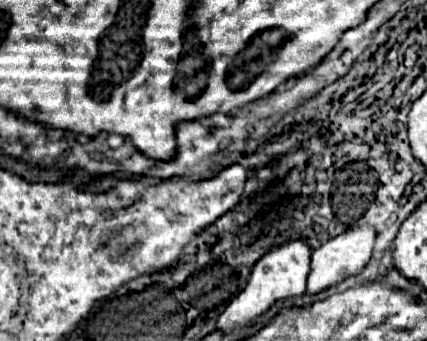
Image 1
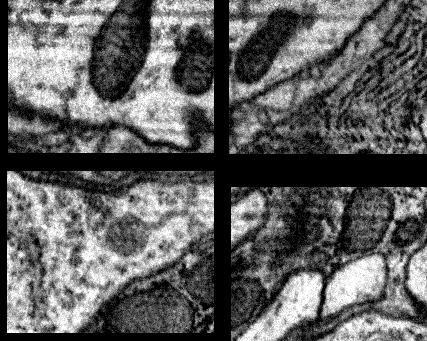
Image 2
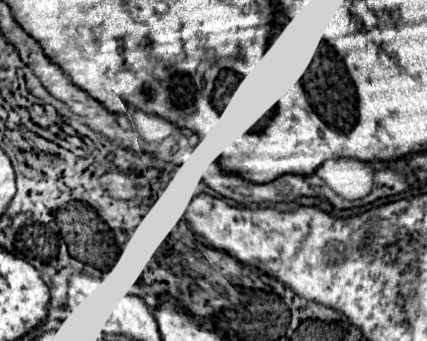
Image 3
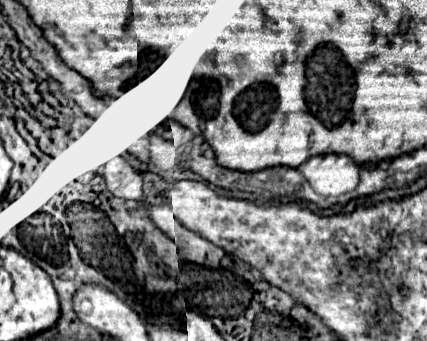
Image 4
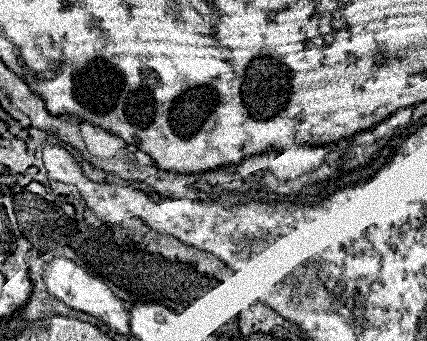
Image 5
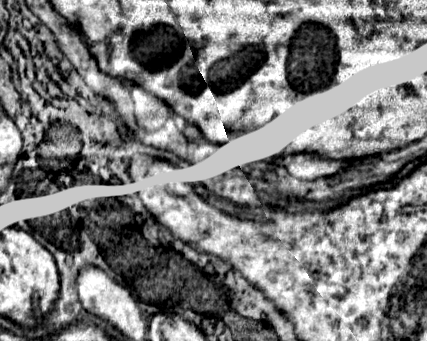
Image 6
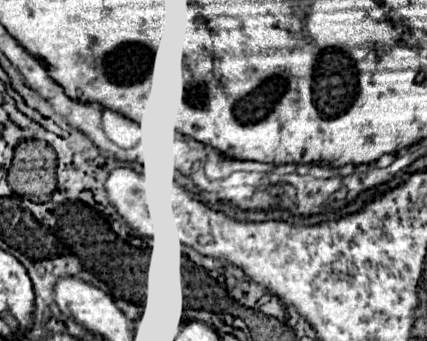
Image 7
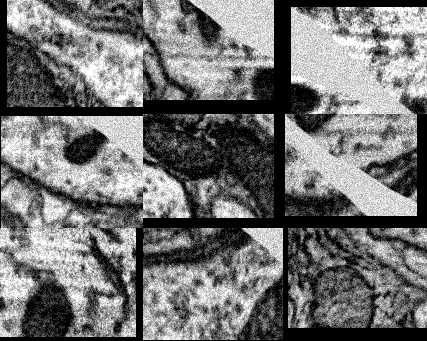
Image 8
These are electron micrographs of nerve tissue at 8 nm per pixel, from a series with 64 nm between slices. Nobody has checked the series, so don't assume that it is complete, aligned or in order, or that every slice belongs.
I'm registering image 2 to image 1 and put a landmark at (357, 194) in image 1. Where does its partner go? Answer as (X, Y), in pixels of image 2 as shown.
(374, 210)

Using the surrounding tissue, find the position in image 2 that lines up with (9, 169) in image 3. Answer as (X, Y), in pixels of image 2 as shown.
(426, 124)

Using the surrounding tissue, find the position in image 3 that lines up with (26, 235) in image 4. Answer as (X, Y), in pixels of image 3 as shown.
(21, 245)

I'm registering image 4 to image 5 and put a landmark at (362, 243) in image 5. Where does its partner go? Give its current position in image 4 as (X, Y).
(381, 244)

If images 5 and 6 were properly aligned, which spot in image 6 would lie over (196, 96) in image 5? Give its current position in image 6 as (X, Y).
(239, 51)

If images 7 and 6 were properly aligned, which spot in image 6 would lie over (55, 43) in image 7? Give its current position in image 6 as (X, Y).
(89, 19)

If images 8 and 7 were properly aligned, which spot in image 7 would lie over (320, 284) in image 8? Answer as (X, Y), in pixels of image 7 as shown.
(14, 156)

